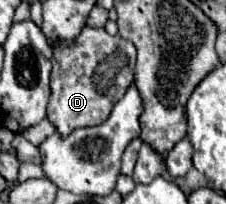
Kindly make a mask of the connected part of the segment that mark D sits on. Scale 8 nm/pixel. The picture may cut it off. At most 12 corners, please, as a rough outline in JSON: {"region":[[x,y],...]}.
{"region":[[84,27],[52,47],[60,137],[108,119],[134,81],[134,43]]}

